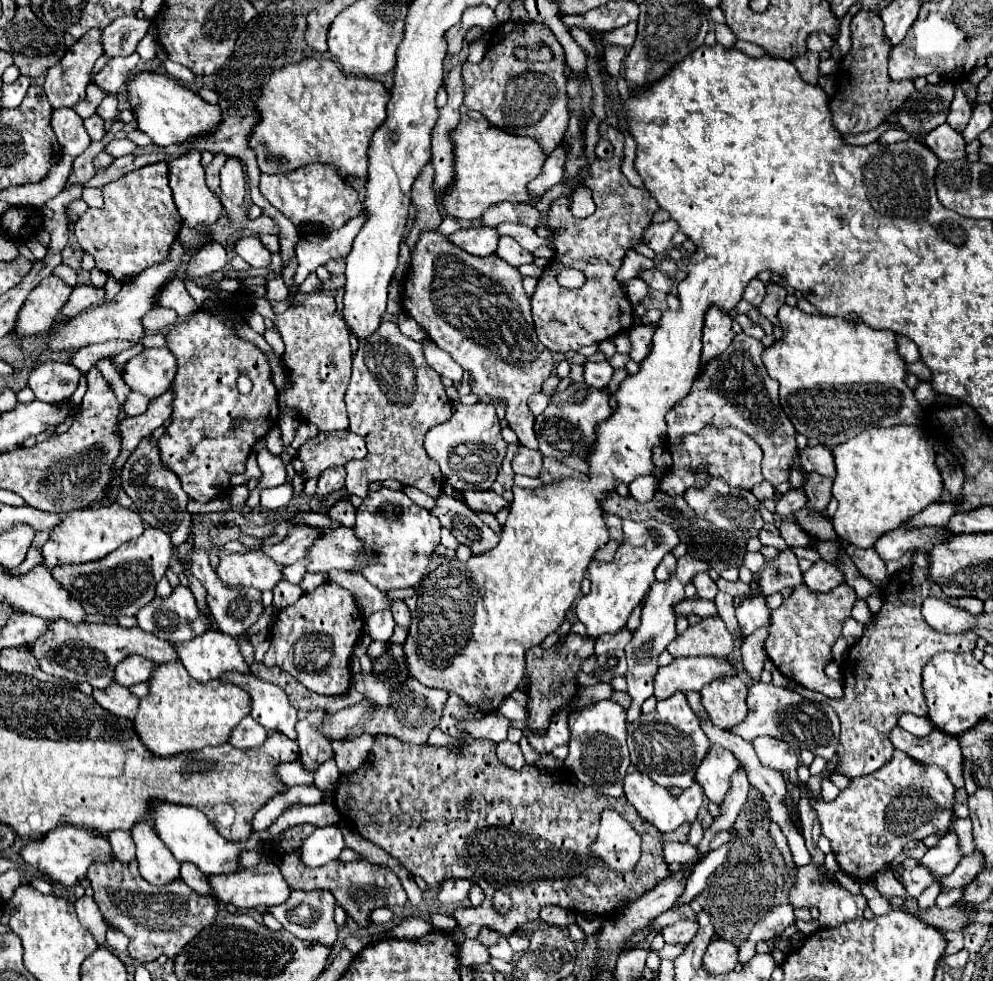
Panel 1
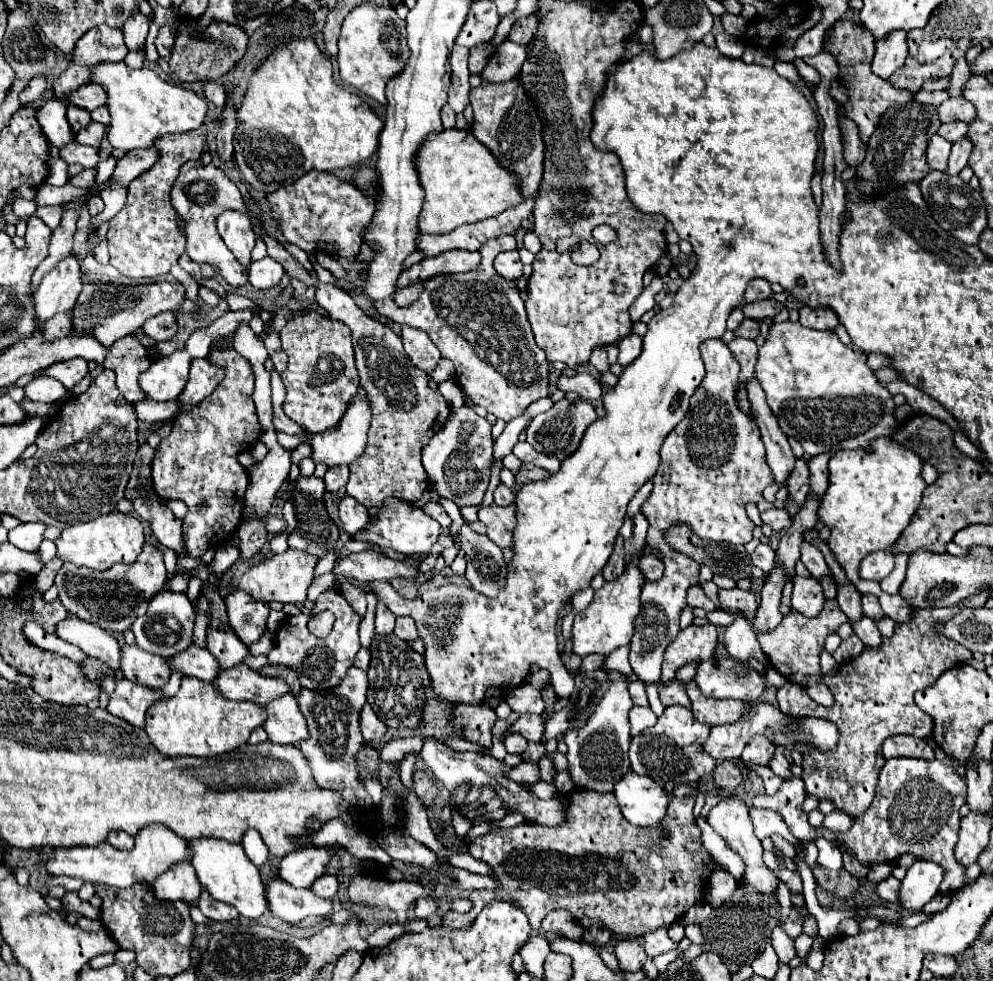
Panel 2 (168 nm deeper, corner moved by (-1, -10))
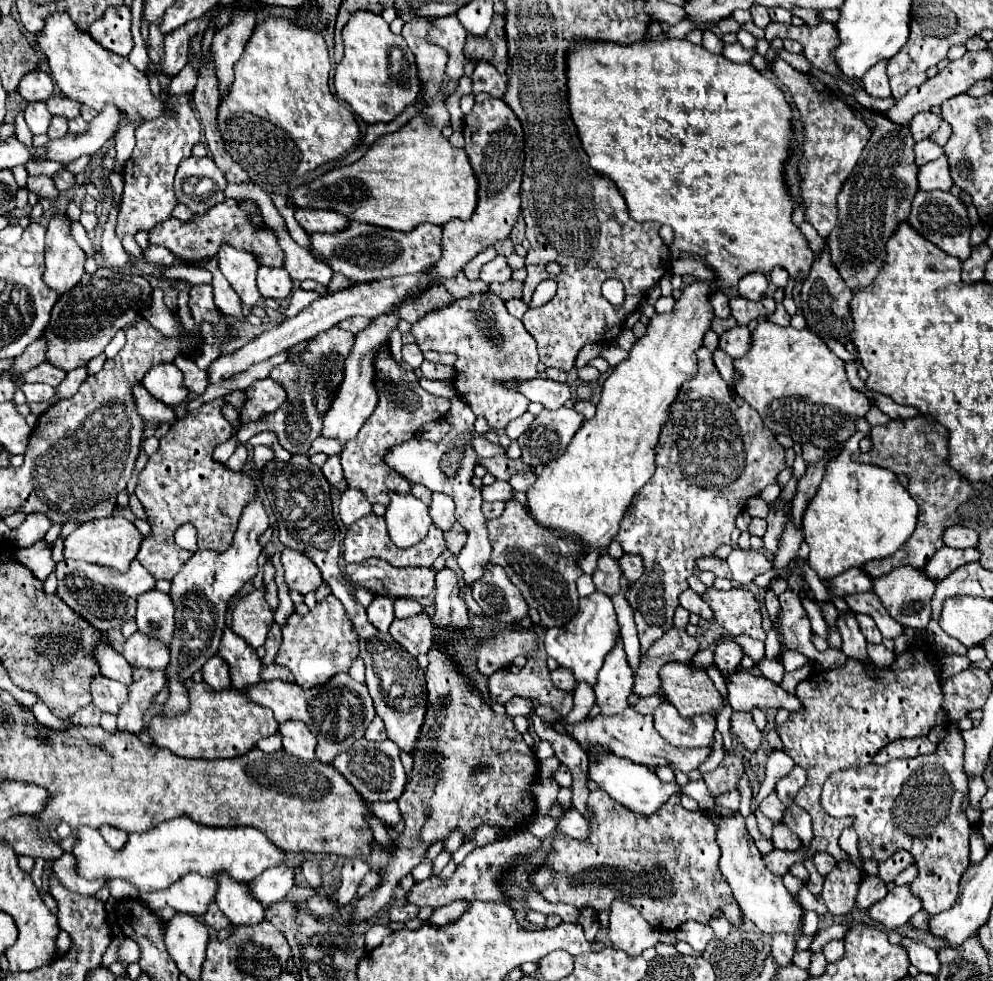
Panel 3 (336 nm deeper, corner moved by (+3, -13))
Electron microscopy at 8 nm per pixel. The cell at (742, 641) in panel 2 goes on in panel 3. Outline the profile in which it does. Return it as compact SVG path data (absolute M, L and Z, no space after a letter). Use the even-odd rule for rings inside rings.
M723 640L723 642L717 646L717 650L715 650L715 660L713 660L713 664L717 666L717 670L719 670L721 674L731 674L733 670L739 668L741 658L743 658L741 648L739 648L735 642L731 642L731 640Z

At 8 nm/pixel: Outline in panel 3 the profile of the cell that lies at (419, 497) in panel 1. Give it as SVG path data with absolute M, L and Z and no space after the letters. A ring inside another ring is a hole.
M433 492L433 502L429 508L429 514L441 530L449 530L455 524L455 506L447 494Z

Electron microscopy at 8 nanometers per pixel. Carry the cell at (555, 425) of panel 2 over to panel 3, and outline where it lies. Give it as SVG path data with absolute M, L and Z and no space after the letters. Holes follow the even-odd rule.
M563 406L561 410L541 410L531 422L531 428L517 438L523 452L521 462L535 468L541 462L547 464L561 456L581 424L583 416L573 408Z

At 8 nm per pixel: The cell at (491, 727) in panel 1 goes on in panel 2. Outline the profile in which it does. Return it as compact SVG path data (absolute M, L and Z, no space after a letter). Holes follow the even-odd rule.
M523 713L523 715L503 733L503 737L513 735L513 733L519 733L519 735L523 735L527 741L541 741L543 731L545 731L545 727L543 727L539 715Z

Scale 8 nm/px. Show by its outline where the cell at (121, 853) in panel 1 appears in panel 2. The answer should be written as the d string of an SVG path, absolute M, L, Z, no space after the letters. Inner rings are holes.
M125 831L109 833L107 843L109 843L109 845L113 845L113 847L117 847L119 851L131 851L131 849L133 849L133 839L131 839Z

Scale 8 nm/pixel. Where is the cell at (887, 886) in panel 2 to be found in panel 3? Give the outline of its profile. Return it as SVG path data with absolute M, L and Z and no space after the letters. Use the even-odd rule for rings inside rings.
M865 874L859 882L859 892L857 892L857 898L855 898L855 908L859 910L867 910L869 906L873 906L875 902L883 900L887 894L887 886L885 882L879 878L879 876L869 876Z

